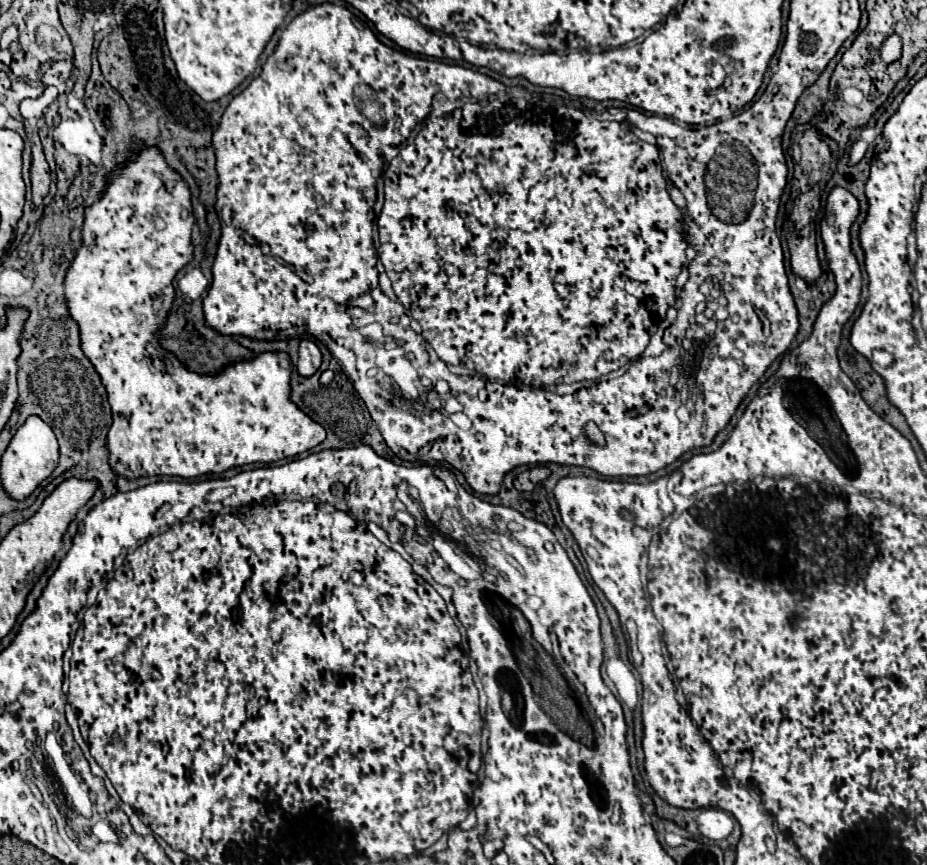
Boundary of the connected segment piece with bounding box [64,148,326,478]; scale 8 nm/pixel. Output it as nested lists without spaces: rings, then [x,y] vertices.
[[[146,148],[112,172],[106,194],[86,210],[84,244],[64,280],[70,316],[80,324],[84,354],[96,366],[112,406],[114,424],[108,432],[108,450],[112,470],[118,476],[126,476],[134,468],[148,476],[196,478],[202,474],[220,474],[236,466],[254,462],[272,464],[298,456],[326,438],[326,430],[288,400],[292,372],[288,354],[266,352],[212,380],[212,376],[188,372],[172,354],[164,356],[160,350],[154,328],[162,320],[154,310],[166,310],[164,304],[160,308],[160,298],[166,296],[168,300],[168,296],[174,296],[172,280],[192,260],[192,226],[194,216],[188,186],[168,168],[158,148]]]

